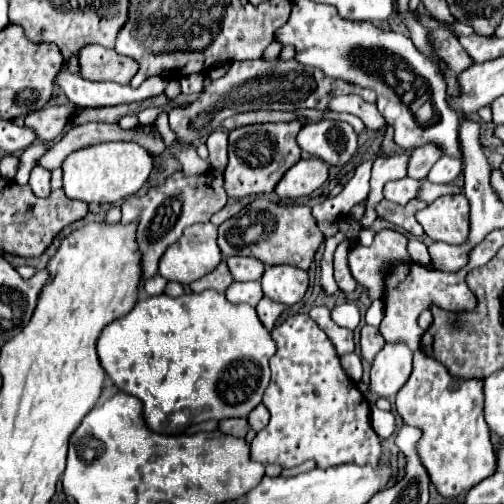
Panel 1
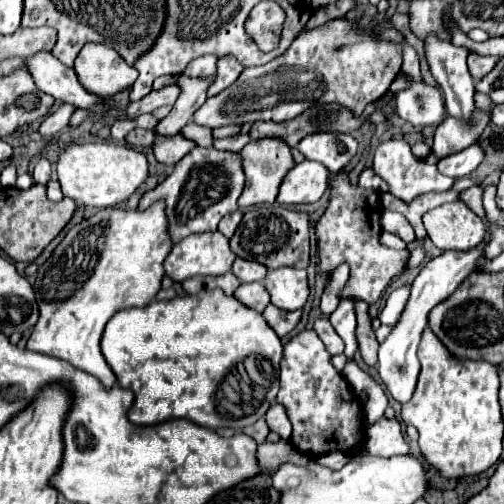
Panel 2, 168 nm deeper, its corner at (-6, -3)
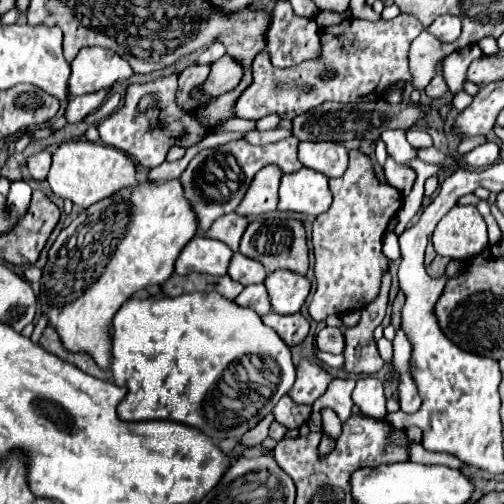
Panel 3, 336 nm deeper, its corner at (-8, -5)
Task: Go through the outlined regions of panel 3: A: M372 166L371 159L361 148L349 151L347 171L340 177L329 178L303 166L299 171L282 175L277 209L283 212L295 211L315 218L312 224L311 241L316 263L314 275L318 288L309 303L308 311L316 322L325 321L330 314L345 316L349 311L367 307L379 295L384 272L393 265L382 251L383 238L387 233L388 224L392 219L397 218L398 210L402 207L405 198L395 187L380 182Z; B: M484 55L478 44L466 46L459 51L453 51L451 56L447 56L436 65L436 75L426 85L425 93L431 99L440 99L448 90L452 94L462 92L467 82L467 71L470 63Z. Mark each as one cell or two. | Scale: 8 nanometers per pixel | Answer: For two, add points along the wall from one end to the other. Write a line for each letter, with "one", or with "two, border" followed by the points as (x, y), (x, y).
A: two, border (329, 178), (328, 188), (332, 194), (331, 205), (314, 217)
B: two, border (443, 61), (441, 63), (441, 76), (448, 89)

